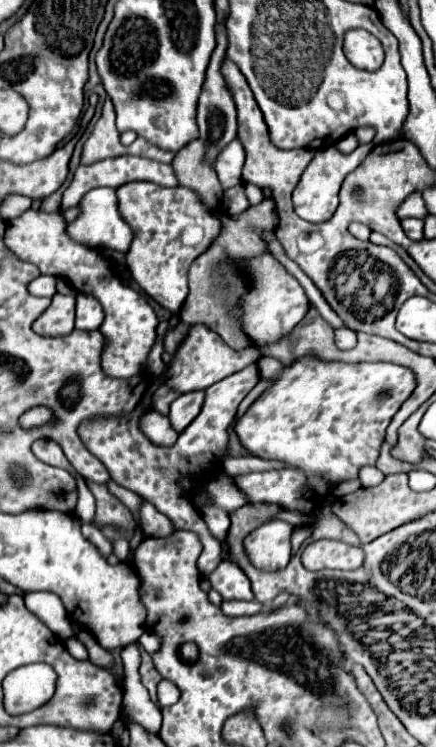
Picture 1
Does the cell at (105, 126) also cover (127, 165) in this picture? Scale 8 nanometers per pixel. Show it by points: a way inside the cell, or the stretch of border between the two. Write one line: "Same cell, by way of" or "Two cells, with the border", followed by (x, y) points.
Two cells, with the border (115, 156), (122, 156), (123, 154), (127, 154)

